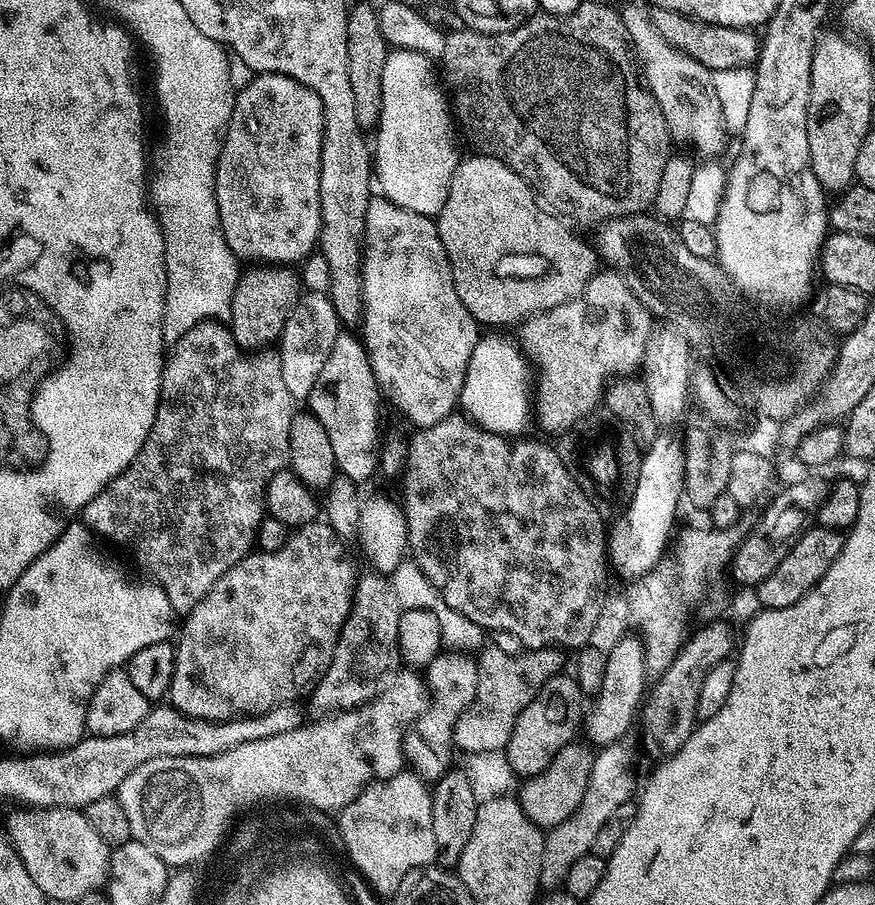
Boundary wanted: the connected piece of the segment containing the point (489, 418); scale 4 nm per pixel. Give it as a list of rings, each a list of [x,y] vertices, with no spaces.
[[[481,335],[480,341],[474,346],[470,366],[466,366],[466,378],[460,391],[459,407],[477,424],[481,424],[483,428],[501,434],[523,433],[520,431],[523,430],[528,416],[530,420],[530,376],[528,380],[530,368],[521,349],[513,341],[512,344],[504,336]]]

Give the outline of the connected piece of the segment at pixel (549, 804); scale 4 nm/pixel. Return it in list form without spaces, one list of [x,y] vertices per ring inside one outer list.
[[[580,743],[567,744],[554,758],[554,762],[550,762],[550,766],[546,766],[546,770],[542,770],[536,776],[527,777],[521,783],[524,785],[521,786],[520,792],[518,791],[518,799],[522,810],[542,830],[566,822],[566,818],[570,818],[570,814],[574,814],[574,810],[578,810],[578,806],[582,802],[582,794],[586,794],[594,752],[587,743],[584,743],[585,745]]]

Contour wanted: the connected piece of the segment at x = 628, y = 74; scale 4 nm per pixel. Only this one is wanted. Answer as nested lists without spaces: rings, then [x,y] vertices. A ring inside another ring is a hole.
[[[581,2],[578,10],[574,10],[574,14],[569,16],[537,14],[530,17],[522,26],[509,32],[486,34],[474,32],[465,27],[461,27],[459,31],[452,33],[449,31],[445,35],[444,49],[438,58],[438,68],[442,73],[443,87],[450,97],[450,107],[454,113],[455,123],[459,125],[462,132],[462,127],[464,127],[469,142],[476,147],[473,149],[479,155],[493,156],[503,160],[506,166],[510,166],[510,170],[514,170],[514,174],[521,176],[532,187],[533,192],[549,209],[555,210],[564,218],[570,214],[571,218],[580,224],[590,224],[598,220],[604,222],[611,218],[638,214],[653,205],[658,194],[658,182],[662,182],[662,170],[666,170],[666,162],[673,151],[674,141],[668,134],[666,118],[658,102],[642,83],[641,73],[634,63],[628,31],[617,9],[612,9],[608,4]]]

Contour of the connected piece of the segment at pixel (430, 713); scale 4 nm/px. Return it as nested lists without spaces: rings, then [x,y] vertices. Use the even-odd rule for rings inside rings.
[[[456,650],[441,652],[426,666],[425,672],[424,680],[430,691],[430,703],[404,736],[404,757],[417,776],[426,782],[435,782],[453,765],[451,762],[456,753],[457,722],[477,693],[476,660]]]

